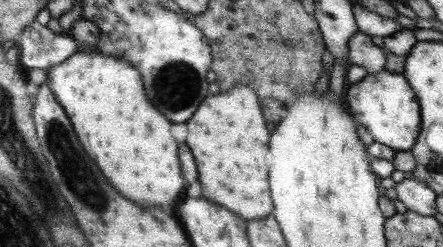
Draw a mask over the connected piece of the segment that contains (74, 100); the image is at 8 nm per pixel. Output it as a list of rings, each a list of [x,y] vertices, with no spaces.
[[[96,49],[76,51],[61,63],[49,67],[44,84],[63,108],[85,153],[95,161],[113,189],[140,208],[153,206],[169,210],[169,205],[178,202],[185,183],[177,161],[177,143],[169,135],[171,123],[147,101],[141,74],[133,65],[121,58],[103,55]]]

